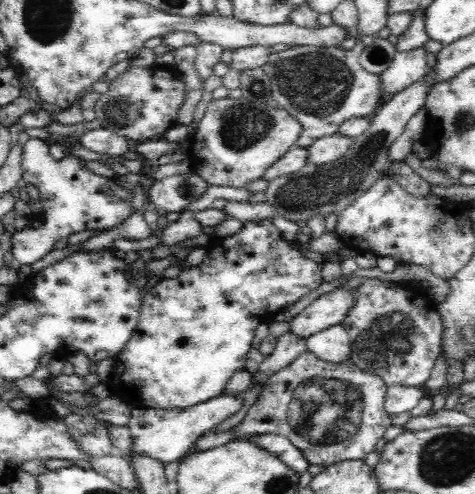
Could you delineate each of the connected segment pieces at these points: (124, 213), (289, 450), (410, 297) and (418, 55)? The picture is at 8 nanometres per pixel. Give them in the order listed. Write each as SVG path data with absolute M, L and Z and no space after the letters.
M25 138L22 147L22 180L39 190L42 225L39 228L30 225L30 228L24 230L28 232L24 238L16 230L5 239L6 249L16 264L31 265L51 252L58 240L67 240L70 235L85 230L104 232L123 224L133 214L134 194L116 184L116 180L100 178L98 174L88 172L72 154L66 154L64 160L56 162L50 155L50 144L46 140Z
M263 434L253 436L251 439L253 442L258 443L260 447L264 447L265 450L272 451L286 466L292 467L300 475L306 472L310 466L308 458L304 455L304 451L294 446L285 436Z
M378 278L365 279L356 288L356 305L349 310L348 316L341 322L350 338L350 359L356 365L364 367L378 375L386 386L422 387L430 378L436 358L441 353L443 324L437 313L437 303L425 294L423 284L388 283Z
M424 46L408 52L396 52L390 66L381 72L382 98L385 94L394 94L418 82L427 74L428 65L425 61L427 52Z

